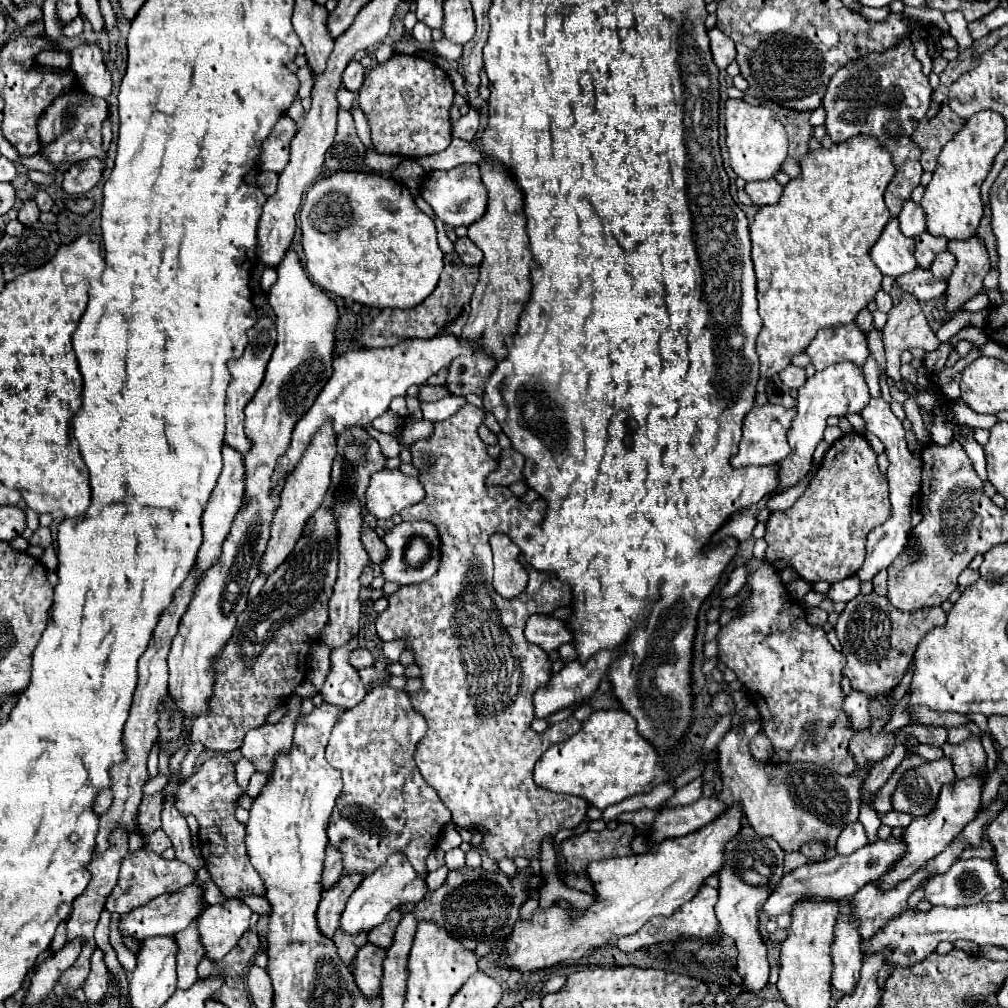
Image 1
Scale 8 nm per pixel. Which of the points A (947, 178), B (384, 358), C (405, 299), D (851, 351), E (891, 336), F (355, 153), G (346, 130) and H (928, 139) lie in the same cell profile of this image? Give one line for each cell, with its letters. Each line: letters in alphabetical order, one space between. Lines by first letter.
A
B
C
D
E
F G
H

